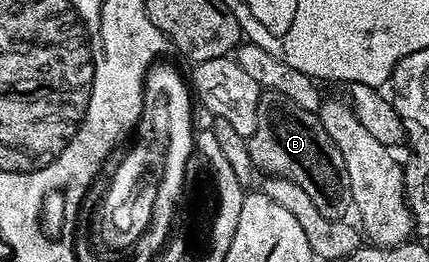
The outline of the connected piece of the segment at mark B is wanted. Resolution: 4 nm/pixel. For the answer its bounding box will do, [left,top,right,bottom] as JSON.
[248,91,352,219]

